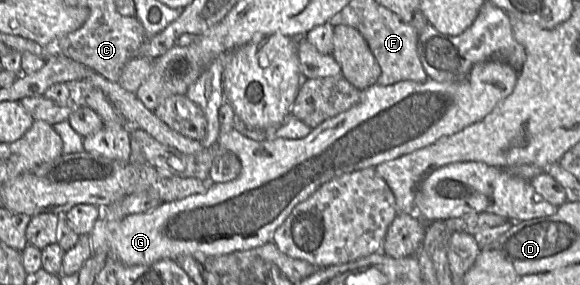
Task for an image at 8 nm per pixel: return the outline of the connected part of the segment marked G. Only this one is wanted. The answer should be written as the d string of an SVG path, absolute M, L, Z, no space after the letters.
M487 60L475 64L468 77L459 82L437 82L432 79L427 79L425 82L418 83L413 81L401 81L393 85L381 86L375 84L361 92L360 101L348 109L347 111L338 114L335 117L325 120L311 132L301 139L286 139L280 137L272 137L263 141L255 141L240 132L235 128L228 132L220 131L217 144L224 150L235 154L241 162L242 171L239 177L233 181L225 183L212 183L207 191L203 194L193 194L182 199L171 202L163 202L156 208L145 213L136 213L126 215L119 223L115 231L110 231L107 228L107 223L98 218L89 233L92 254L96 252L107 252L108 259L114 258L127 266L151 265L159 260L171 259L177 260L179 257L191 255L194 253L203 253L206 257L214 258L216 256L226 255L233 252L250 250L259 246L263 246L272 242L274 231L279 228L290 215L294 207L308 199L320 186L326 182L342 176L343 174L351 173L365 168L375 168L377 165L394 160L403 155L409 154L415 150L428 146L438 139L455 134L464 128L474 124L486 117L501 101L508 97L514 90L517 82L518 71L506 62L498 60Z

